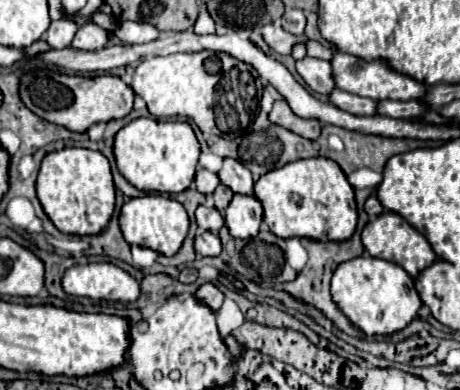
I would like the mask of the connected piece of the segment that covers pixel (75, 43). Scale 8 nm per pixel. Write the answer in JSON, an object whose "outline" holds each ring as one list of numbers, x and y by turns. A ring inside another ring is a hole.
{"outline":[[86,22,84,26,78,28,70,46,76,50,98,50,98,48,106,46,108,38,110,38,110,34,104,28,100,28,94,22]]}

